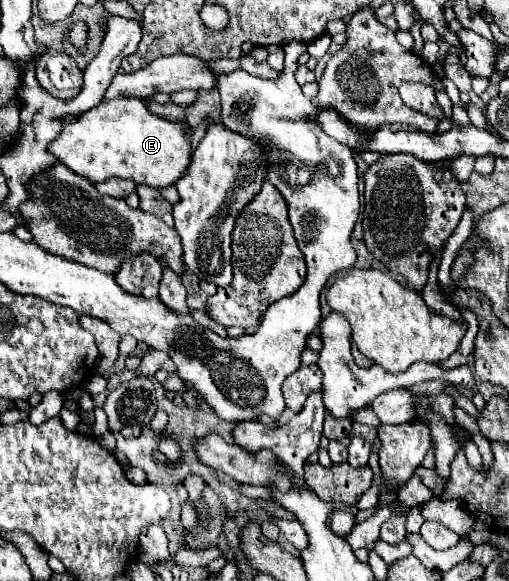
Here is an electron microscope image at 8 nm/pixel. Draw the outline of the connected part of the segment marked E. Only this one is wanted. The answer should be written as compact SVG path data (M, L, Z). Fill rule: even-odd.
M120 97L116 101L102 101L98 107L82 113L80 121L64 125L62 133L48 145L48 153L70 167L76 175L82 175L92 183L120 177L164 189L168 185L174 185L190 165L190 137L184 135L182 127L184 125L180 123L166 121L158 115L148 113L148 107L142 101L128 101L128 97Z

